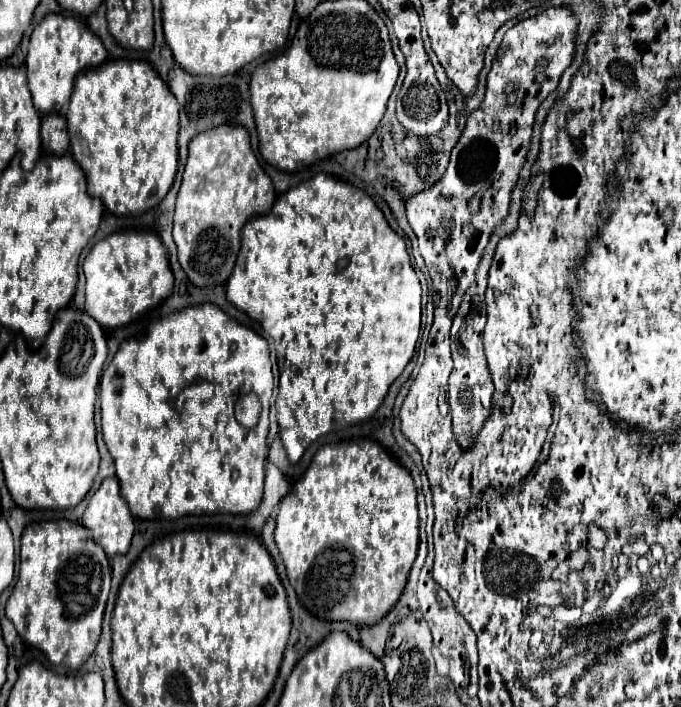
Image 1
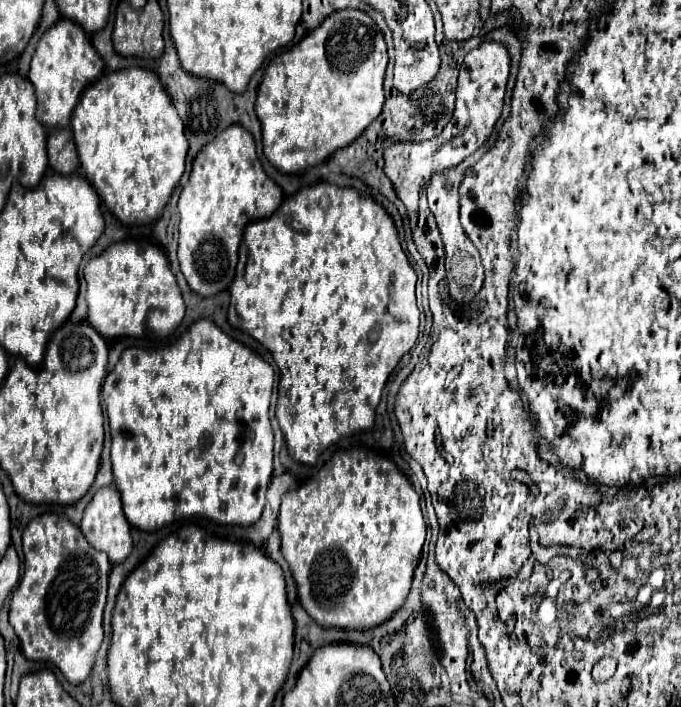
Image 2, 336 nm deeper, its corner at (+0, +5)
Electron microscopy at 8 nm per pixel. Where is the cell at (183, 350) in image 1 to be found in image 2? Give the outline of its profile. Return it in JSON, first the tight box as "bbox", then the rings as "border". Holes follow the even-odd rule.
{"bbox":[101,318,275,532],"border":[[[201,318],[197,320],[175,344],[149,350],[149,348],[127,348],[121,354],[121,360],[117,366],[107,374],[103,388],[101,388],[101,398],[107,404],[107,414],[109,414],[109,426],[111,426],[111,436],[113,436],[113,446],[111,446],[111,464],[113,464],[113,476],[115,476],[115,486],[121,492],[121,502],[123,502],[123,512],[127,520],[145,532],[155,532],[175,520],[187,518],[187,516],[205,516],[215,520],[217,524],[239,524],[239,526],[251,526],[255,524],[265,508],[265,490],[273,474],[273,430],[269,424],[269,398],[273,392],[273,382],[275,382],[275,372],[273,368],[259,358],[259,354],[231,336],[227,336],[213,320]]]}

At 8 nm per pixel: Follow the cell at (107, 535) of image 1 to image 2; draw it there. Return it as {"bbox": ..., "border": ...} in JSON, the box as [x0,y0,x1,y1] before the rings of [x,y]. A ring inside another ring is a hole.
{"bbox":[81,486,133,564],"border":[[[115,486],[99,488],[95,492],[95,496],[91,498],[91,502],[87,504],[83,520],[81,520],[81,530],[87,538],[87,542],[91,542],[91,546],[95,546],[95,550],[105,552],[109,556],[111,564],[117,564],[117,562],[123,562],[127,558],[127,554],[131,552],[133,540],[131,540],[131,530],[129,528],[131,526],[129,526],[129,522],[123,514],[123,508],[121,508],[119,490]]]}

